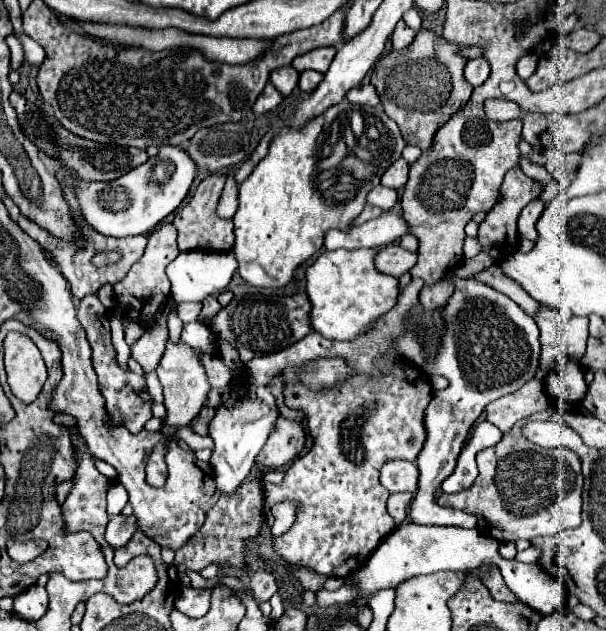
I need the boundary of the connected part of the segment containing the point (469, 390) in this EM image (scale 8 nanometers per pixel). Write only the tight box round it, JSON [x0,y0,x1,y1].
[410,279,540,529]

